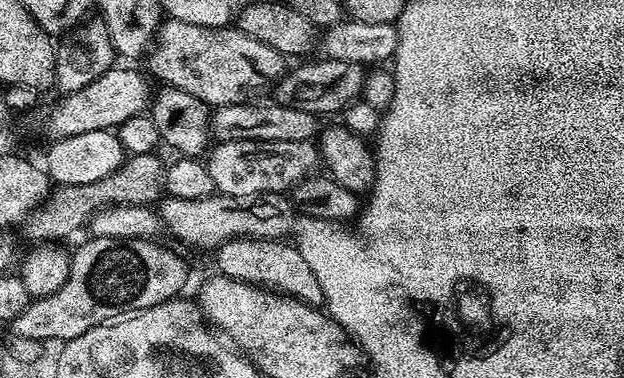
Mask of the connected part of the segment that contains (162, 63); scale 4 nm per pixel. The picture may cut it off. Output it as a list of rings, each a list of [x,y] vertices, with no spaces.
[[[170,18],[160,23],[149,48],[150,56],[150,75],[155,75],[160,85],[185,90],[185,94],[201,98],[212,109],[244,103],[254,88],[278,81],[285,71],[283,54],[251,38],[237,26],[210,28]]]

